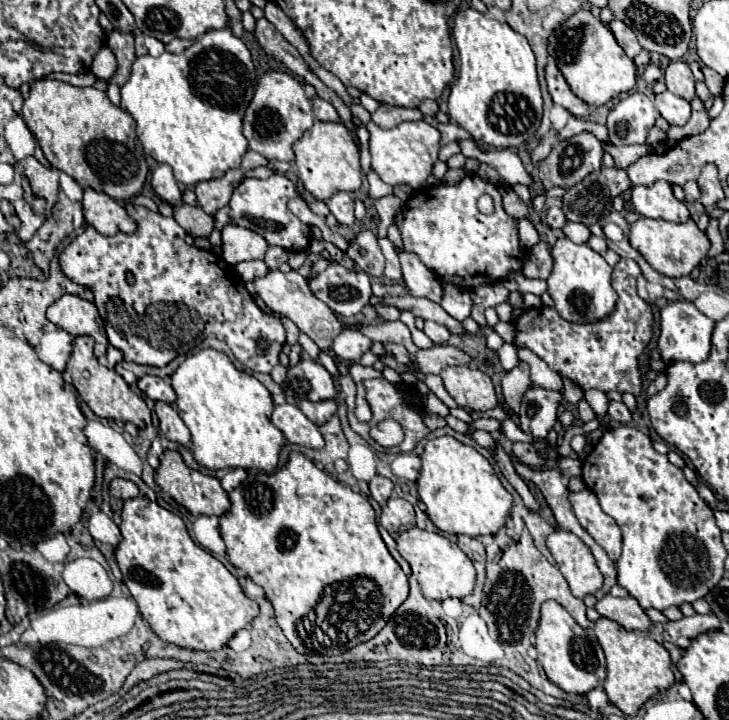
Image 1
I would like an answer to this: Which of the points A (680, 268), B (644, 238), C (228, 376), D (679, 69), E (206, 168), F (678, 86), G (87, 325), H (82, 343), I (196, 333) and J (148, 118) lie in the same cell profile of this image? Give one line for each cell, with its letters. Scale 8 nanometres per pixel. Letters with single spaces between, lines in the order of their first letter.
A B
C
D F
E J
G
H
I

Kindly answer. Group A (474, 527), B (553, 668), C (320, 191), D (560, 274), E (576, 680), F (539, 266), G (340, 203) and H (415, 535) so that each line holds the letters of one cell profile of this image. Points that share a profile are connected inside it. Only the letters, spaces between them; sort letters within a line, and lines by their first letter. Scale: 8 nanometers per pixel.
A
B E
C
D
F
G
H

